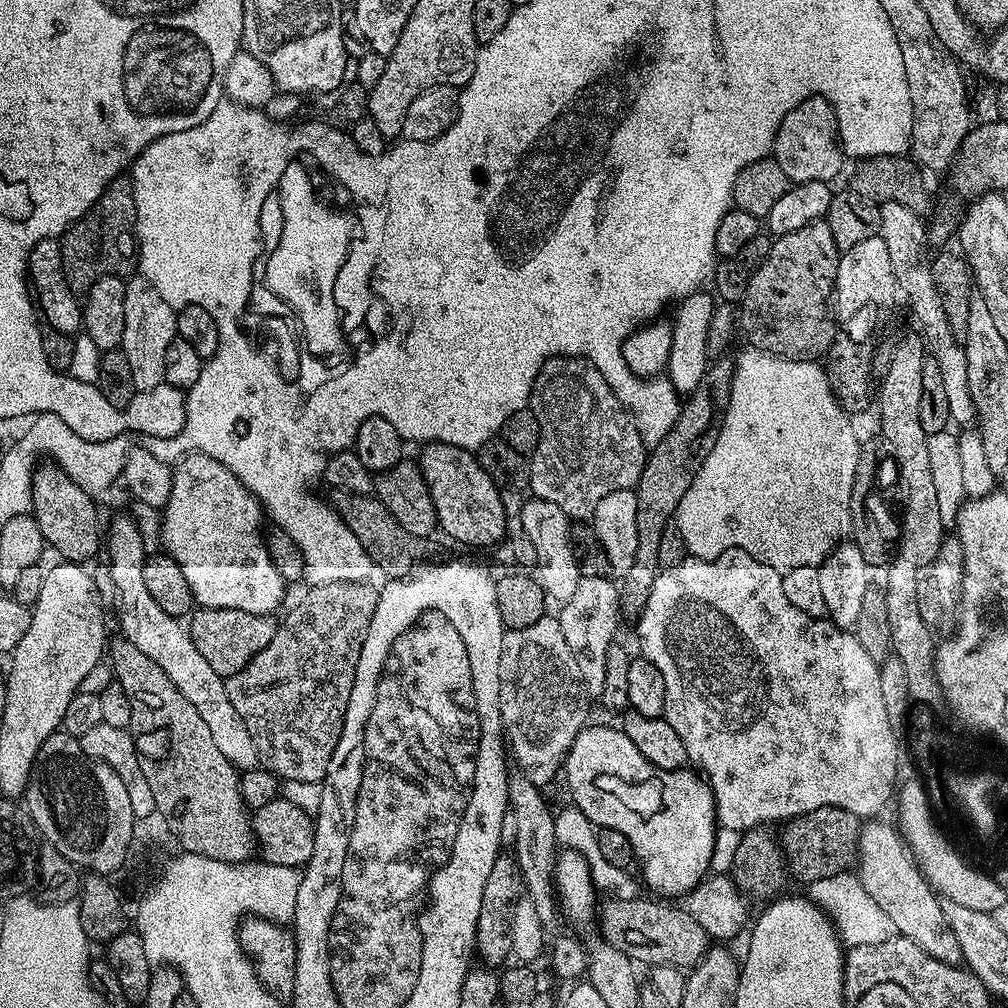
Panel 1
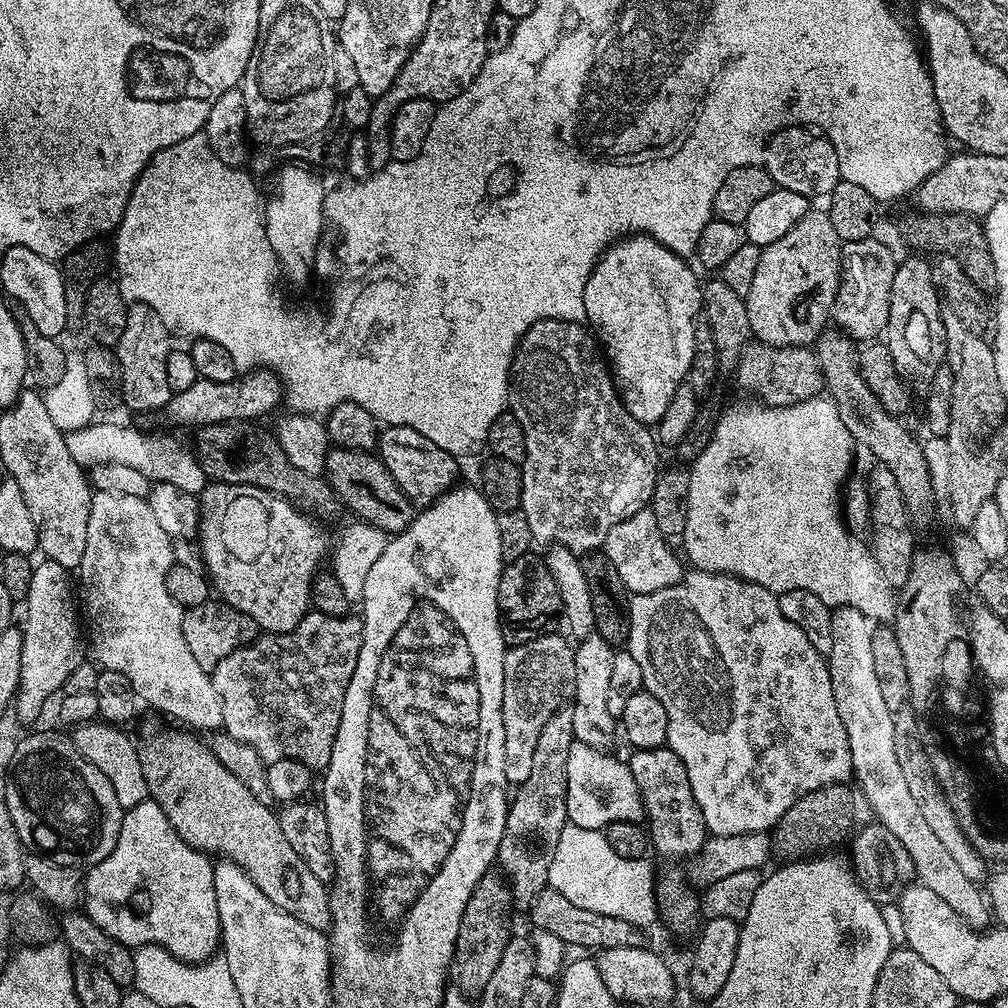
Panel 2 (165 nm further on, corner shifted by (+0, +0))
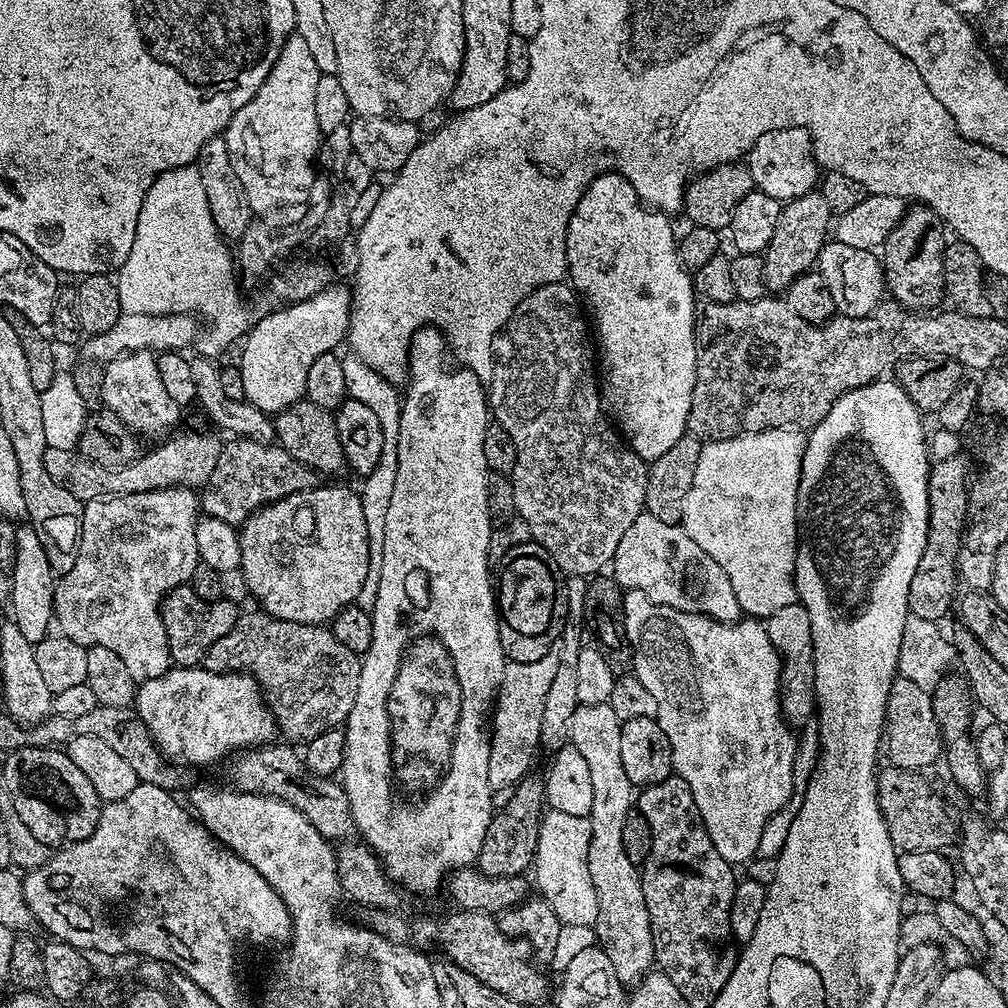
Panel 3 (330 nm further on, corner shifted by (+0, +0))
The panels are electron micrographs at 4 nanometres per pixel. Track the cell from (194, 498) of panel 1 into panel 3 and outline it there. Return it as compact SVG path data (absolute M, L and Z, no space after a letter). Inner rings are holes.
M317 486L306 492L295 492L286 498L276 500L272 504L266 504L257 512L253 512L243 524L239 525L240 549L242 550L242 562L239 573L244 576L246 586L251 599L257 600L259 607L268 612L274 618L282 618L290 622L302 622L303 624L327 625L348 605L357 603L361 598L360 591L368 584L368 567L370 566L370 542L368 541L368 527L366 526L366 514L364 513L364 501L361 493L356 493L352 488L323 488Z

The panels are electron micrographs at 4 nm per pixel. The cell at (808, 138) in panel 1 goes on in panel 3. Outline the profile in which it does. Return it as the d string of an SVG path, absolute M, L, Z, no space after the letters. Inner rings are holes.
M779 128L762 134L752 141L746 163L755 191L770 194L770 198L781 202L802 198L802 194L813 191L822 175L822 169L812 153L812 139L807 128Z

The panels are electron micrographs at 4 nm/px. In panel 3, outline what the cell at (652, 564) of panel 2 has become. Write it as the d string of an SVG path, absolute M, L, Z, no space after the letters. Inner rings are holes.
M647 510L634 518L630 530L622 534L610 572L621 588L642 590L642 594L662 606L683 612L703 612L712 620L735 622L741 619L738 598L734 586L730 586L730 578L726 578L726 570L722 570L694 538L687 536L683 527L662 522Z

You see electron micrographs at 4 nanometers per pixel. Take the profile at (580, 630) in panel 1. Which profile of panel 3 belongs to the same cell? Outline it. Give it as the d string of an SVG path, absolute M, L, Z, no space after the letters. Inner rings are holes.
M581 704L570 718L568 735L571 747L586 758L590 769L590 840L588 866L590 879L598 900L598 916L595 922L596 942L610 958L614 974L625 986L639 984L645 974L654 968L654 938L650 934L650 914L646 910L646 898L642 894L640 868L622 850L622 826L634 810L634 786L626 778L622 767L621 720L607 704Z

